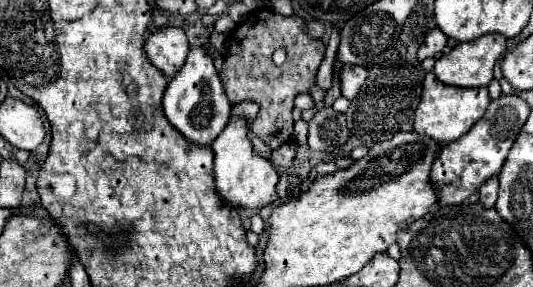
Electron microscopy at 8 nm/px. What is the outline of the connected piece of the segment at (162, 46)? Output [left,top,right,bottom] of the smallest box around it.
[145,27,189,77]

